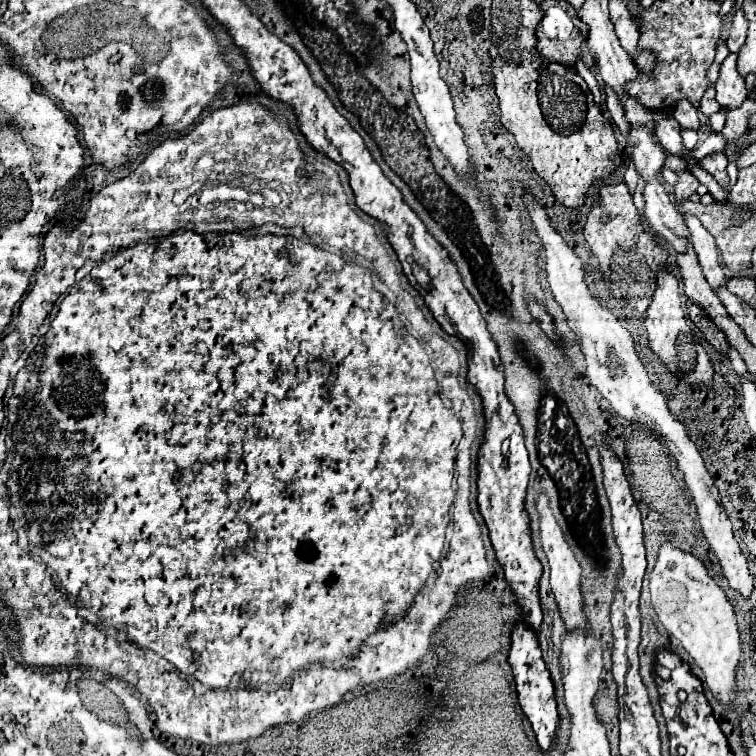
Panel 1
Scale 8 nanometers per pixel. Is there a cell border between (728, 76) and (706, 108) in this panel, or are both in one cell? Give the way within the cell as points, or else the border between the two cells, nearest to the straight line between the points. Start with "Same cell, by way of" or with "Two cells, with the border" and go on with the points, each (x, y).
Two cells, with the border (713, 86), (714, 91), (716, 91), (715, 100), (717, 100), (717, 102), (724, 109)

